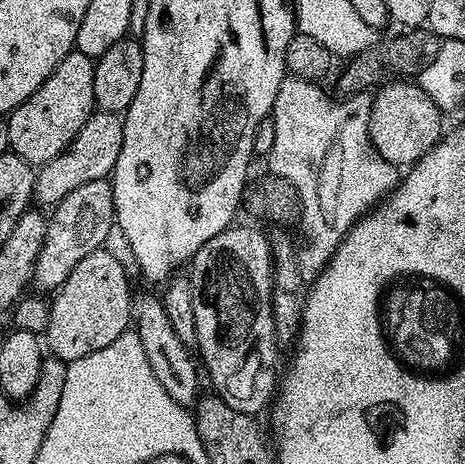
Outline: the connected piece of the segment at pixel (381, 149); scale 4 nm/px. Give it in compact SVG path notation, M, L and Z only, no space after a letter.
M407 78L392 79L374 93L371 101L369 114L371 147L396 170L406 169L416 164L444 135L443 116L444 113L420 84Z

